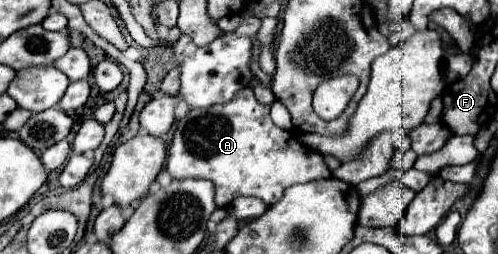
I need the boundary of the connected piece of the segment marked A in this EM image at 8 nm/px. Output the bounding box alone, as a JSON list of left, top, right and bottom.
[165,88,331,208]

